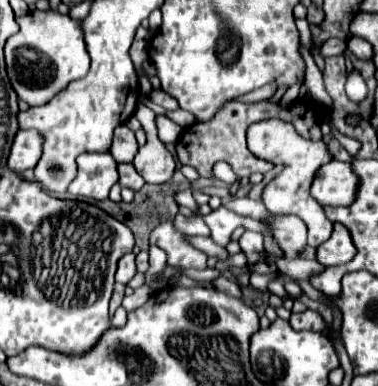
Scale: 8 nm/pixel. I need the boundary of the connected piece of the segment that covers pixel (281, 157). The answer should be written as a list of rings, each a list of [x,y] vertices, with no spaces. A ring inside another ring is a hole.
[[[267,119],[267,121],[253,123],[247,131],[247,145],[255,147],[257,149],[255,155],[259,157],[285,163],[283,171],[265,185],[263,195],[261,195],[269,215],[271,217],[299,215],[307,223],[309,245],[319,247],[321,243],[325,243],[331,237],[333,223],[327,219],[323,205],[311,195],[311,183],[315,179],[315,171],[319,171],[319,167],[323,167],[325,163],[333,161],[333,155],[329,153],[327,145],[323,141],[309,141],[309,139],[299,137],[289,123],[279,121],[279,119]]]

